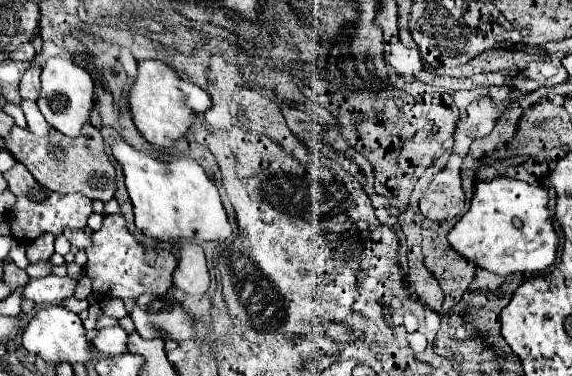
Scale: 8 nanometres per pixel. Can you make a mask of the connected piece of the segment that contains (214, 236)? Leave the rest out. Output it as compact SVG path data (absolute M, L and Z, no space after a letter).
M126 140L112 142L110 148L116 162L122 166L126 188L134 206L134 224L138 230L142 230L142 234L156 240L188 238L194 242L222 242L232 234L218 188L194 158L160 162L150 154L138 152Z

